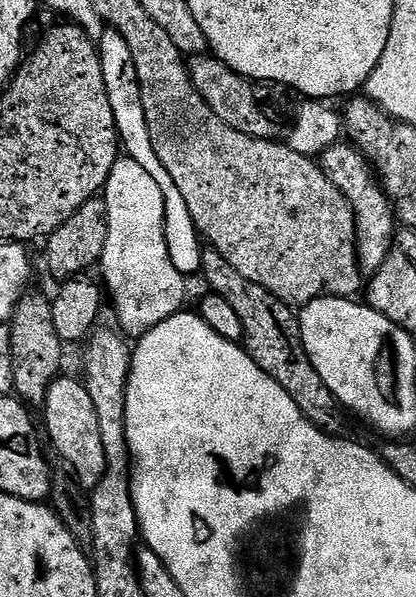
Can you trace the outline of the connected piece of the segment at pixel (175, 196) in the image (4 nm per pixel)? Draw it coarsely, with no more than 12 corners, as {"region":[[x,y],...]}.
{"region":[[124,35],[97,41],[104,88],[125,156],[164,195],[172,267],[202,272],[204,238],[152,148],[140,75]]}

